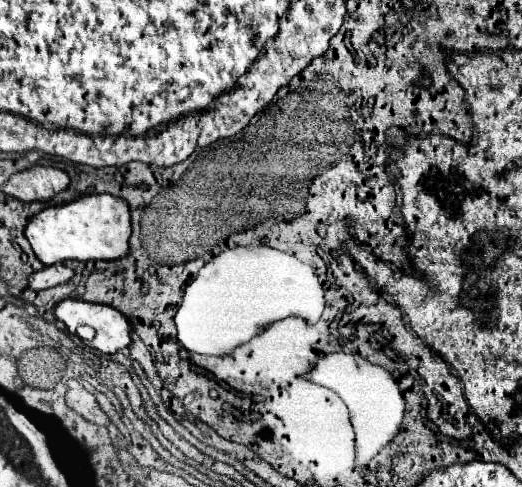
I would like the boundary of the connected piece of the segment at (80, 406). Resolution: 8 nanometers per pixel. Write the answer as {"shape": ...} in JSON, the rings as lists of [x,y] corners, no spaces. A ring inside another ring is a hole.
{"shape":[[[69,380],[69,390],[67,390],[67,396],[65,396],[67,404],[79,412],[81,416],[85,416],[87,420],[95,422],[95,424],[105,424],[105,426],[113,426],[113,422],[109,420],[109,416],[101,410],[99,402],[95,400],[95,396],[91,392],[87,392],[83,388],[81,382],[77,380]]]}

